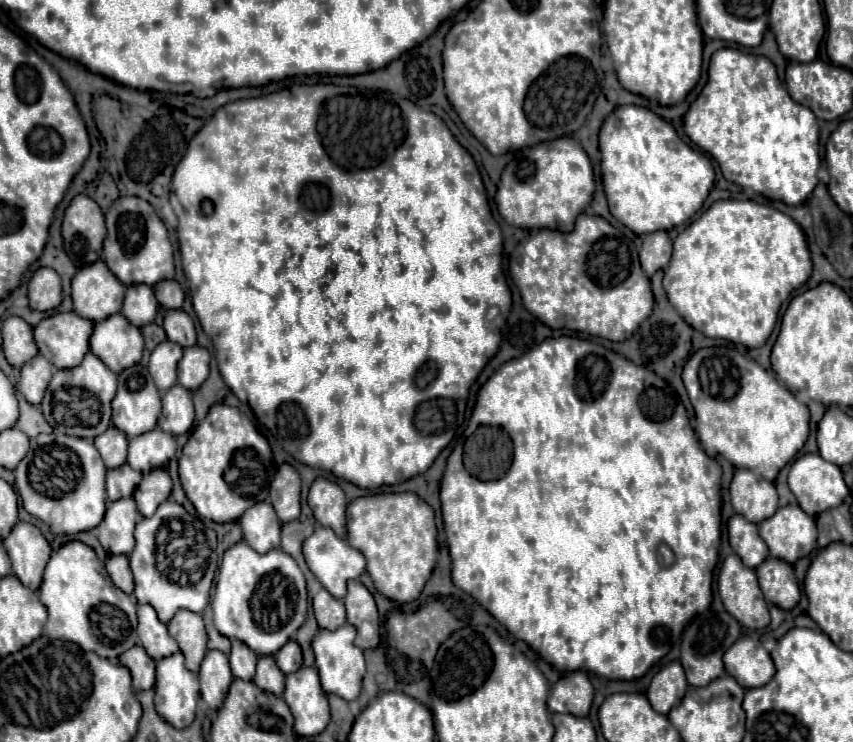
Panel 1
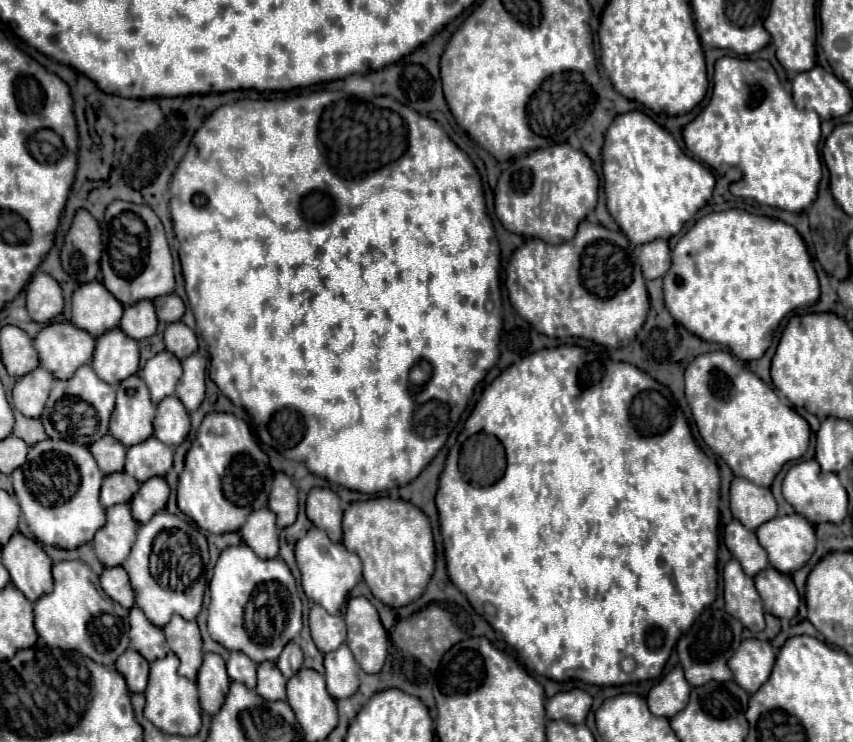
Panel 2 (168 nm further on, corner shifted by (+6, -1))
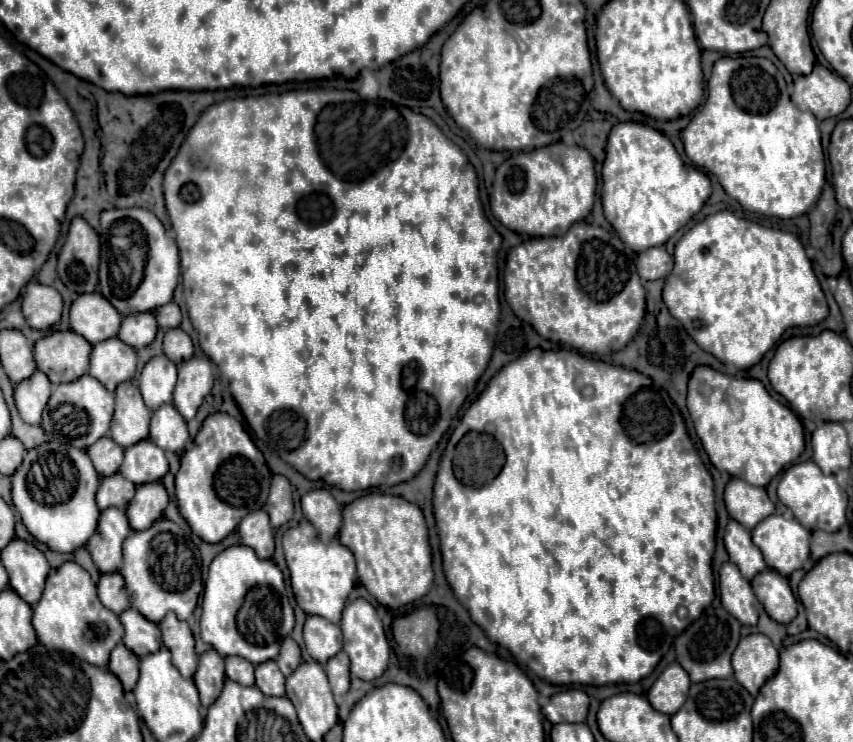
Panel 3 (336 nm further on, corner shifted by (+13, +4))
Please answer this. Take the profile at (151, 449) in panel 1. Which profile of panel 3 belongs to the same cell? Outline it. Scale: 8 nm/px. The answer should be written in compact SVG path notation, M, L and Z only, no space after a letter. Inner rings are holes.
M140 440L124 450L124 462L120 466L120 474L130 482L144 484L162 480L168 472L168 460L160 446L152 446L152 440Z

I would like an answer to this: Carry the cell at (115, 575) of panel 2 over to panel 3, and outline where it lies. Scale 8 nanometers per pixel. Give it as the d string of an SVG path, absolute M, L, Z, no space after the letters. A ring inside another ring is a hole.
M120 572L100 576L100 580L98 580L98 598L106 608L110 608L116 614L124 612L130 606L126 588L124 588L124 578L122 578Z

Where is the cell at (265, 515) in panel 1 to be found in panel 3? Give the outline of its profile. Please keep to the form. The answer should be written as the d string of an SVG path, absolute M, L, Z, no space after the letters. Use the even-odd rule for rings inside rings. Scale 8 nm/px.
M256 510L242 518L238 526L238 534L242 544L254 548L260 558L272 558L274 554L274 538L272 526L268 522L268 514L264 510Z

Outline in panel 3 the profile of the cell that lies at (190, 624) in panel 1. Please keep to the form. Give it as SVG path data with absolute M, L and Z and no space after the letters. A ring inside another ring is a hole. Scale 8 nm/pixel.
M168 612L158 626L162 630L164 646L172 652L172 664L180 670L184 678L192 678L192 674L196 672L198 656L194 652L194 638L190 626L178 620L172 612Z

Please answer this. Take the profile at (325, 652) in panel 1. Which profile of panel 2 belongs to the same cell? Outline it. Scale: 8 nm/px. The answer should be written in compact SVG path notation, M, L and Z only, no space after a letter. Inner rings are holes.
M345 643L337 651L331 651L331 655L325 655L325 681L329 695L335 699L351 697L359 687L357 671L359 667Z

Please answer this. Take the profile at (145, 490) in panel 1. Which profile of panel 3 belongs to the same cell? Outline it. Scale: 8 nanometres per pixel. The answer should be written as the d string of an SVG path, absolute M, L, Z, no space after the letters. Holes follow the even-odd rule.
M146 482L144 486L136 486L136 494L126 508L128 522L134 530L146 530L158 520L168 504L168 494L162 482Z

